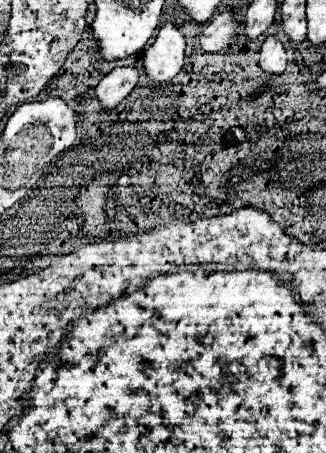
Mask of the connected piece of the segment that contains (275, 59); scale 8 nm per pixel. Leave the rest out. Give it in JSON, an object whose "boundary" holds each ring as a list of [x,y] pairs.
{"boundary":[[[269,36],[261,50],[259,50],[259,66],[263,72],[267,74],[283,74],[285,66],[287,66],[287,56],[285,56],[285,48],[279,40],[275,40],[273,36]]]}

